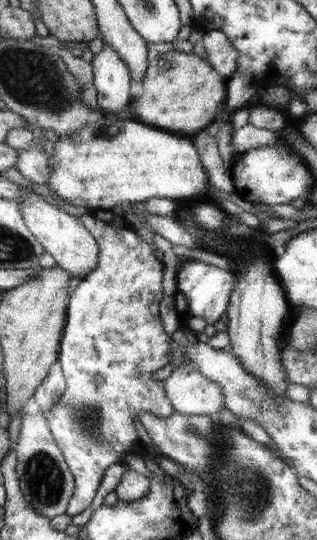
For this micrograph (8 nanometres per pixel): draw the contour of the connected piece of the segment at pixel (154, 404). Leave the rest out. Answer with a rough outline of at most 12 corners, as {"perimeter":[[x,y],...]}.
{"perimeter":[[124,216],[79,219],[96,268],[71,291],[43,414],[71,517],[175,414],[164,265]]}

